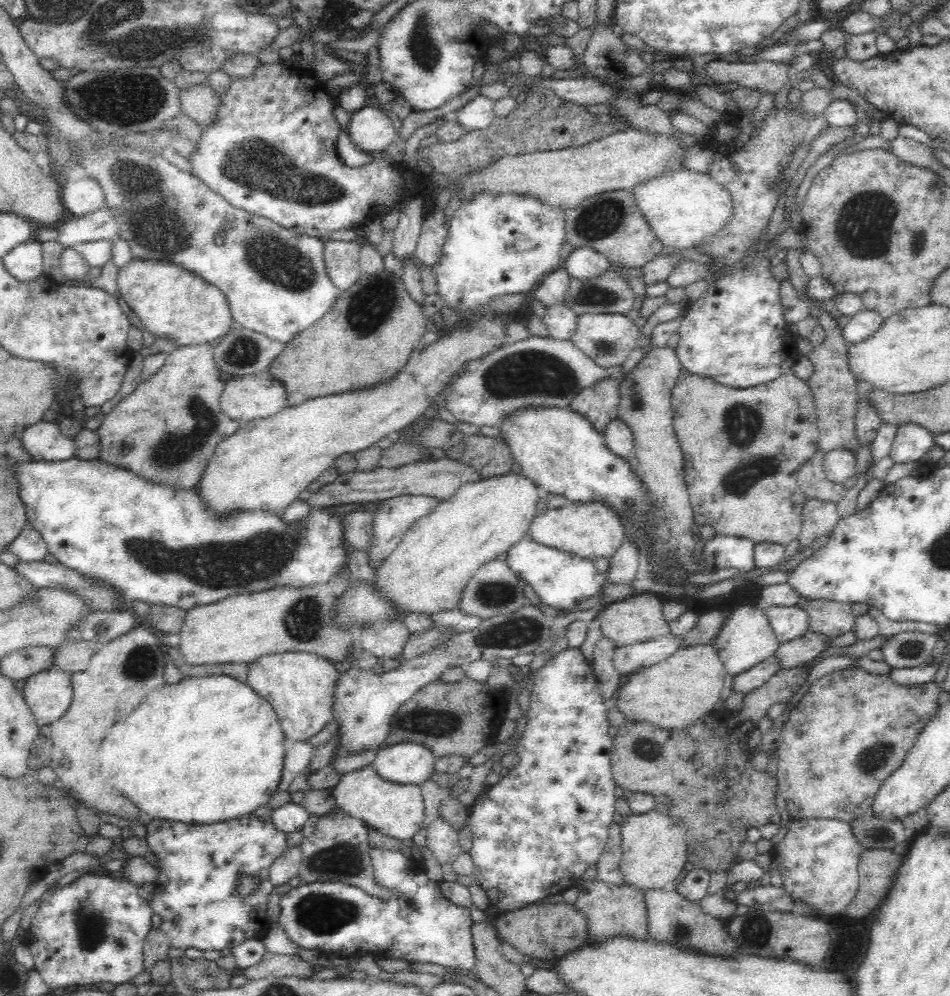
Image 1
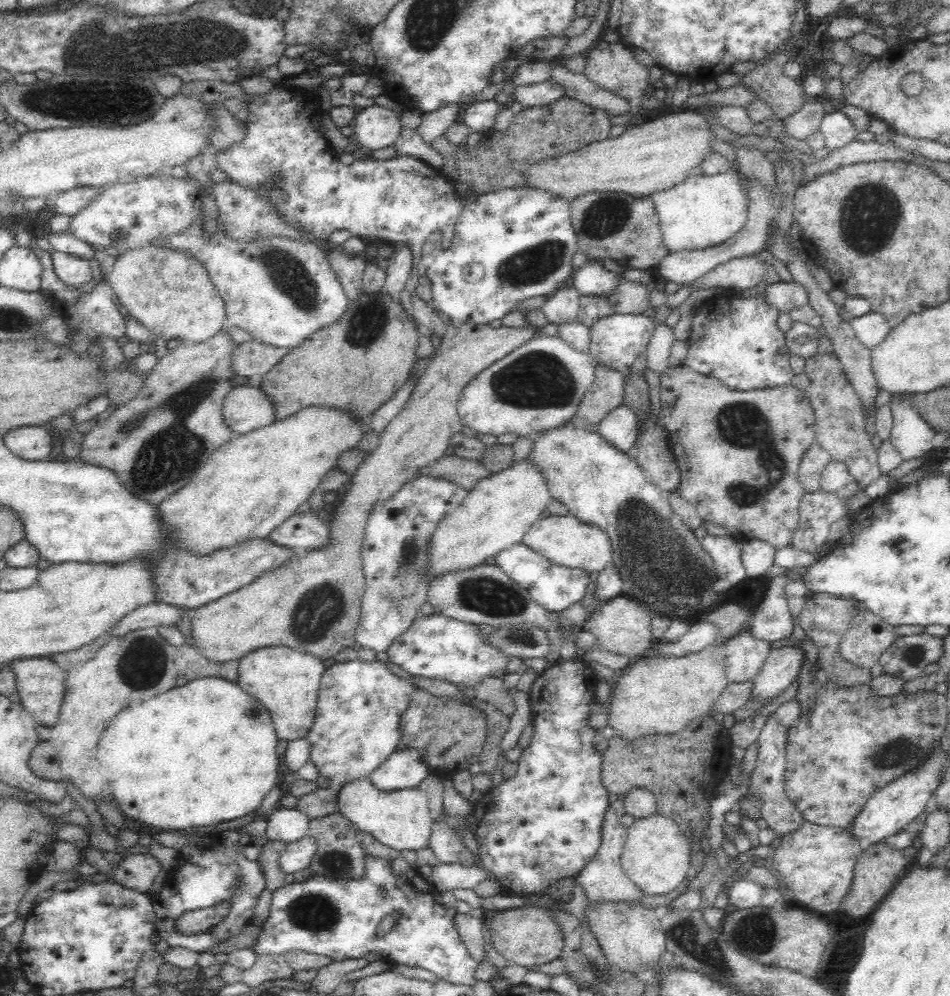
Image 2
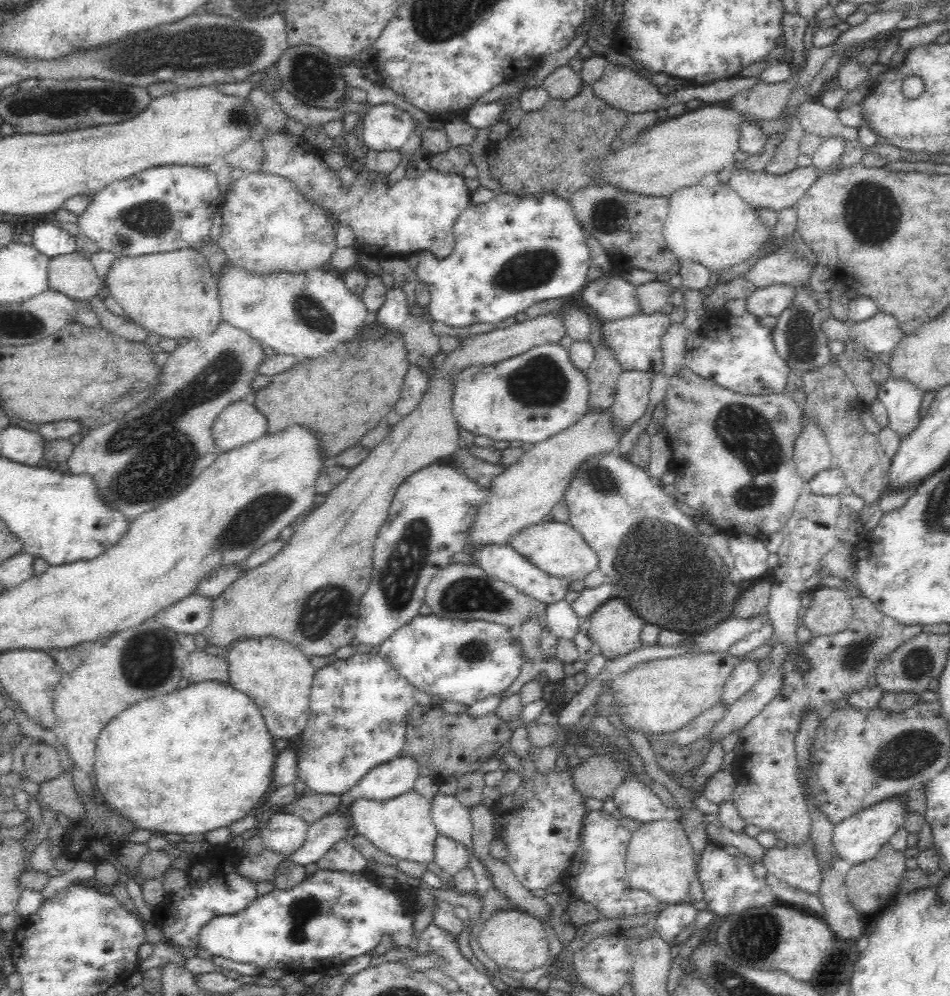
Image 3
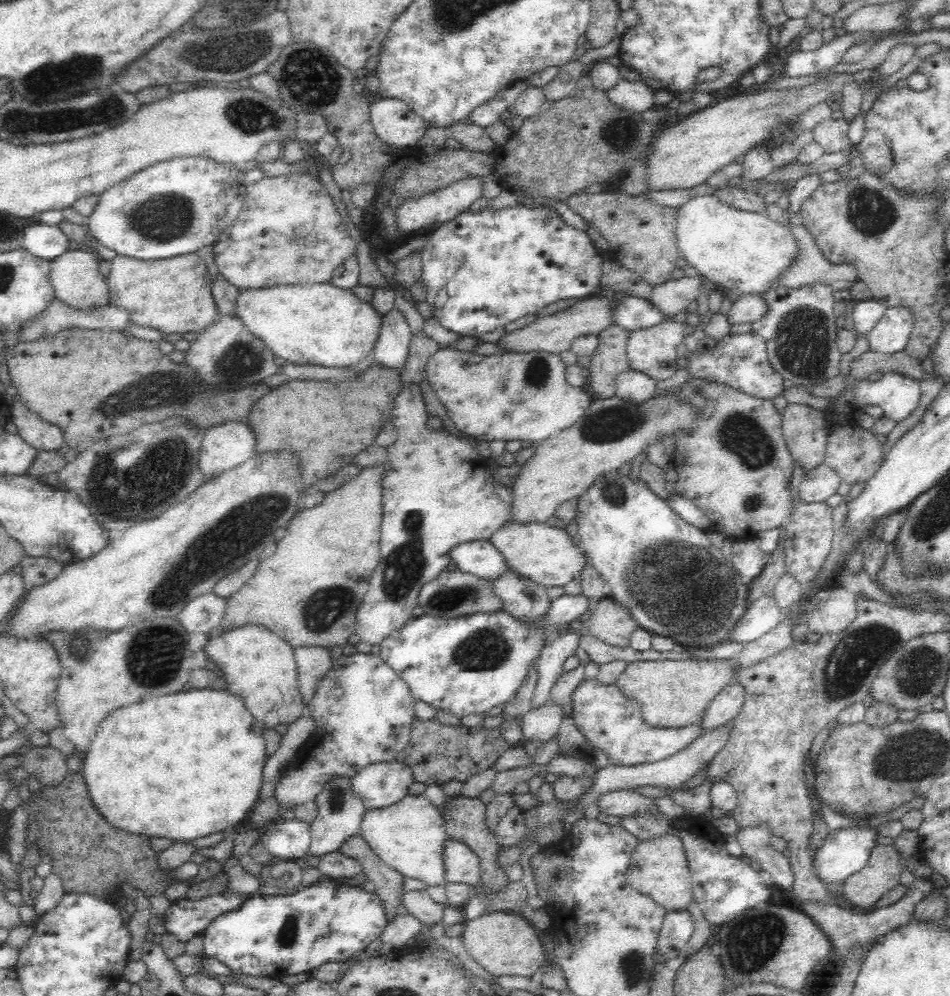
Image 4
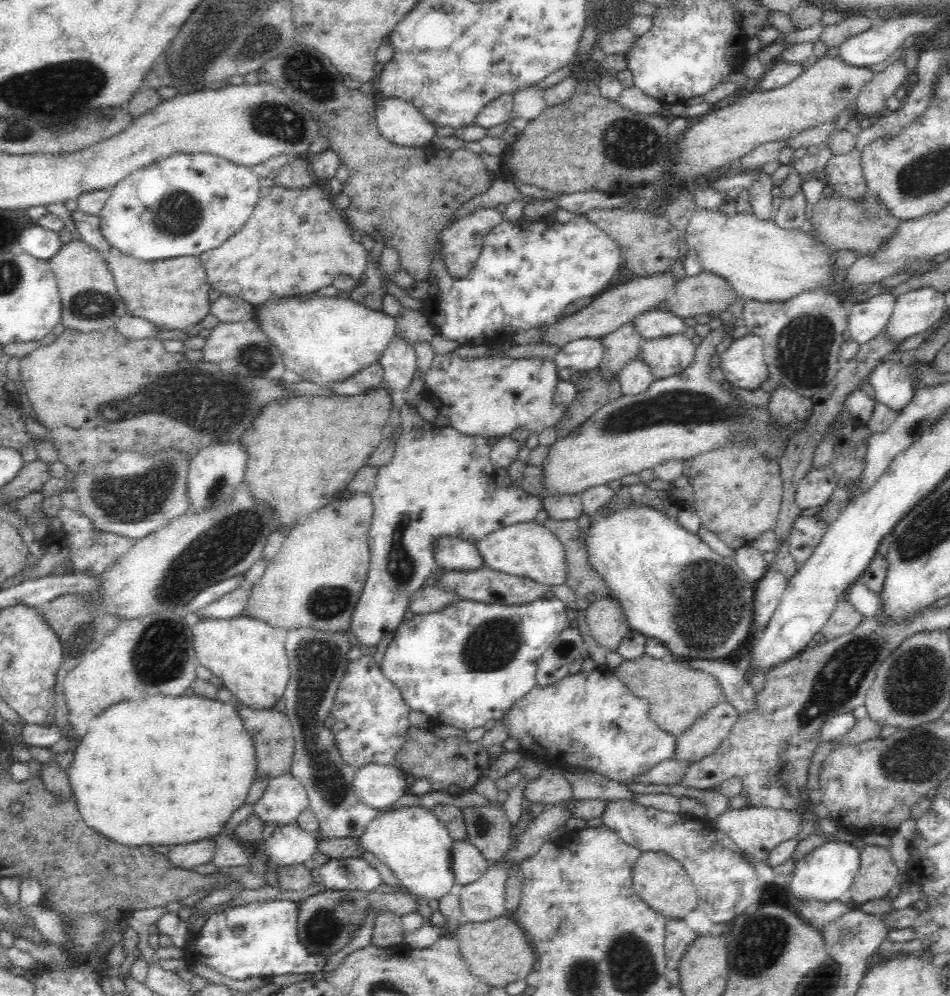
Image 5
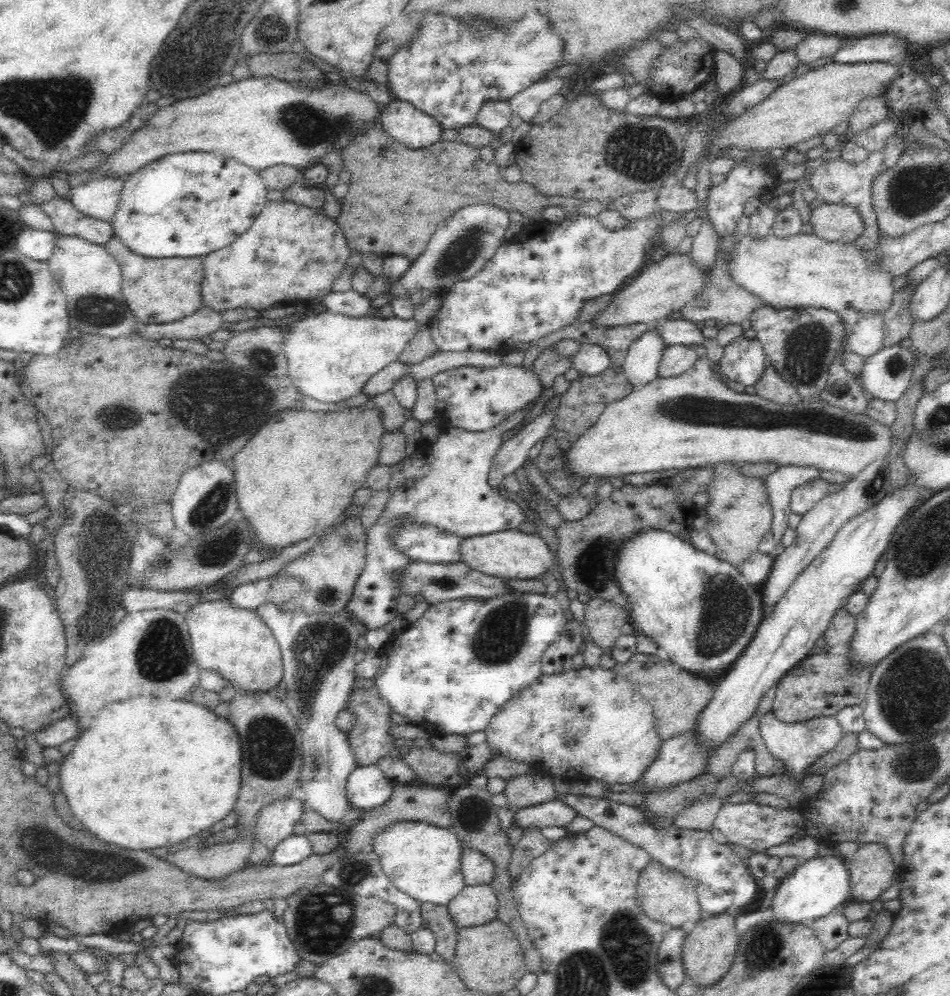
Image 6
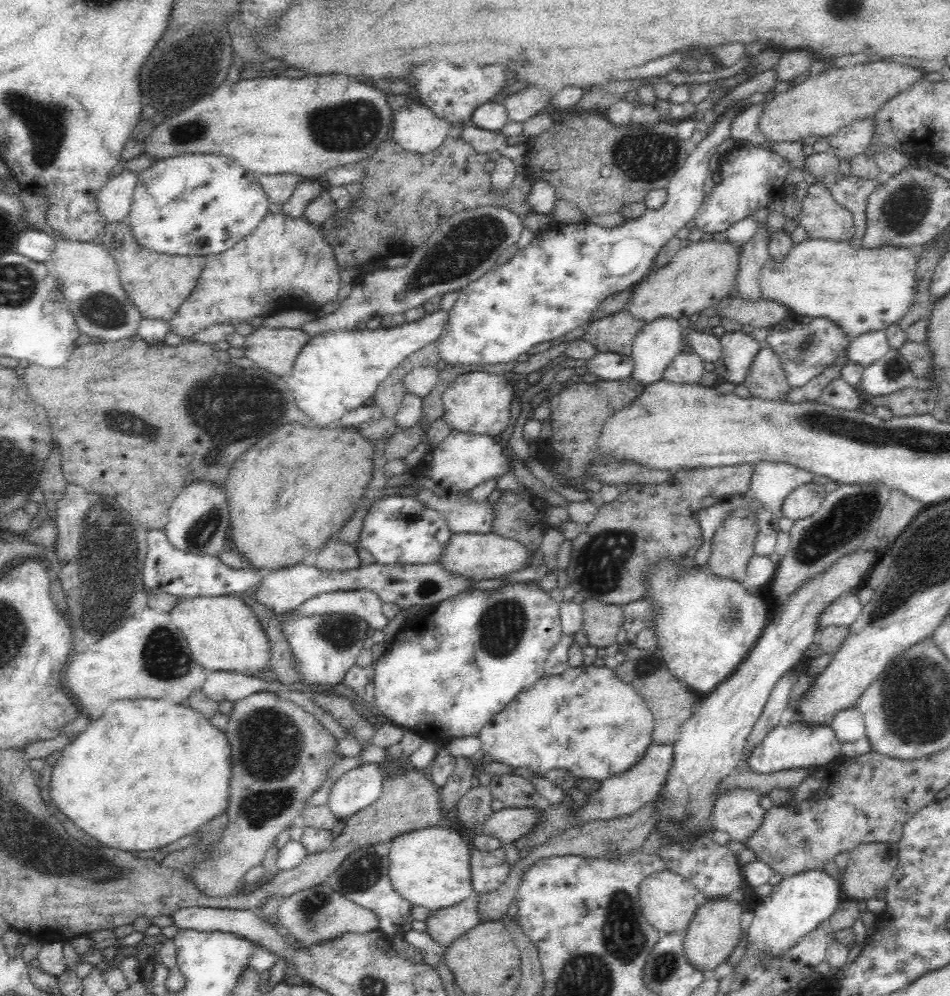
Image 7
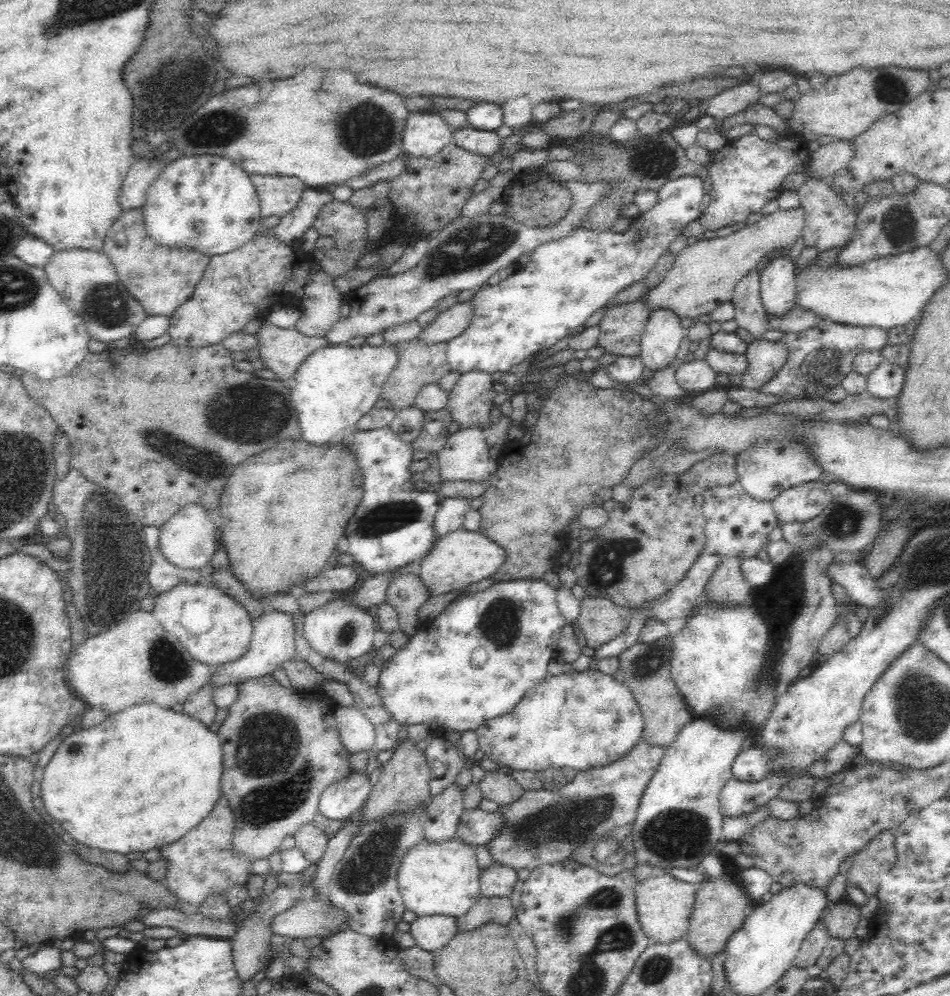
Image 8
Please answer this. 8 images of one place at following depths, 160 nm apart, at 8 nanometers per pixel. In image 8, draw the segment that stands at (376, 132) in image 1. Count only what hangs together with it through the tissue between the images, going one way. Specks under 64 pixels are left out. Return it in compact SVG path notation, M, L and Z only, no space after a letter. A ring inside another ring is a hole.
M436 112L412 113L402 137L405 154L430 158L453 143L453 130Z

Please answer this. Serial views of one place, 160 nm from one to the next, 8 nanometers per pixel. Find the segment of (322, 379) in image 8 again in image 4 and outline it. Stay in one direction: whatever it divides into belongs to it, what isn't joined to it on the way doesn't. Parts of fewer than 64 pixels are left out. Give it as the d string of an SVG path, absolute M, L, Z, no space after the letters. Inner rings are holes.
M332 284L312 286L272 286L262 290L241 291L236 298L236 314L246 328L266 344L280 360L292 364L332 367L356 367L366 364L380 336L383 315L371 304L361 302L351 290L334 288Z

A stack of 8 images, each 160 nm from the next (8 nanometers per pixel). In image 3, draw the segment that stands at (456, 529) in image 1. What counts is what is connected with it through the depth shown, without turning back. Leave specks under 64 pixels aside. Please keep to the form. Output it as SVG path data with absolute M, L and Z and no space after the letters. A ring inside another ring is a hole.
M589 410L573 426L534 443L518 462L508 465L494 478L487 499L479 506L467 542L507 544L522 528L546 520L554 505L563 500L573 476L587 460L608 453L619 454L618 446L624 432L618 432L613 426L612 410Z

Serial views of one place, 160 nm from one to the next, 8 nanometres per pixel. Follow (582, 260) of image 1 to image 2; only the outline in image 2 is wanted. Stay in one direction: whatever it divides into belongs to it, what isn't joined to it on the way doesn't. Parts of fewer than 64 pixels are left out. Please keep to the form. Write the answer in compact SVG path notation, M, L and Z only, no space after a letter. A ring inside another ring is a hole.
M598 260L588 261L582 270L575 270L572 286L581 296L608 298L620 286L621 275L602 267Z

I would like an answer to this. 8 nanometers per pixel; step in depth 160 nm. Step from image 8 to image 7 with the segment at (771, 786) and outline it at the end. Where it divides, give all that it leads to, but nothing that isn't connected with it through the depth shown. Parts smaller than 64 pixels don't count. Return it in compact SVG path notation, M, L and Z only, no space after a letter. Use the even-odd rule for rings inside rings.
M733 789L718 796L712 814L714 830L722 830L731 840L743 843L762 824L766 811L759 801L764 796L768 793L752 789Z

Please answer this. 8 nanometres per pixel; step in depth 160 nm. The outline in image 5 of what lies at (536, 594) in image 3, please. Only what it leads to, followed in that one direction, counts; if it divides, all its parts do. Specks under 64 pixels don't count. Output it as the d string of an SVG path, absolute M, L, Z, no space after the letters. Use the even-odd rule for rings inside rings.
M440 536L432 544L435 565L445 570L476 570L484 562L476 545L460 537Z

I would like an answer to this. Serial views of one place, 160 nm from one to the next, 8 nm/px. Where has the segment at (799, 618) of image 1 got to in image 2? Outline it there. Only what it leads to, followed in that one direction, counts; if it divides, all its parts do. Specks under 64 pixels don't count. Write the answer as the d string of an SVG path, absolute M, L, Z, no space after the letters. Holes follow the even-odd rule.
M771 573L771 581L764 599L755 608L748 631L756 639L764 639L769 643L786 639L792 634L794 620L790 615L785 586L792 581L786 575Z

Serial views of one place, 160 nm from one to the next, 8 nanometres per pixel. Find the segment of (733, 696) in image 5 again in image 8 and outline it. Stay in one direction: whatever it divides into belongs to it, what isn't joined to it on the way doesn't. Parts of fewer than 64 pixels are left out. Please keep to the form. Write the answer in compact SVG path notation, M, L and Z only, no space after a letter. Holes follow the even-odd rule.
M747 744L736 755L732 764L732 777L741 782L754 783L766 779L771 770L771 758L757 745Z

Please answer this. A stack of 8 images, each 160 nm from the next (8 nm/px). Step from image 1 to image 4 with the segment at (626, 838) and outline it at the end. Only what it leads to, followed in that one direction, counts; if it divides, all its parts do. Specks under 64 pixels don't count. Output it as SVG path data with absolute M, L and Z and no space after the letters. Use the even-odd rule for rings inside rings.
M678 836L654 837L639 842L630 857L627 881L633 890L648 896L667 911L684 911L693 902L691 874L682 841Z

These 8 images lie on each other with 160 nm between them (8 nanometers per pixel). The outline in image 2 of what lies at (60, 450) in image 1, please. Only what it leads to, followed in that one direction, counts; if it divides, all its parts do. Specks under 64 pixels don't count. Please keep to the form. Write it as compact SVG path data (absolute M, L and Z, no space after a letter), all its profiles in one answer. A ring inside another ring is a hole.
M44 425L8 430L6 434L2 435L2 440L12 454L27 461L47 460L50 450L52 450L52 435L44 429Z

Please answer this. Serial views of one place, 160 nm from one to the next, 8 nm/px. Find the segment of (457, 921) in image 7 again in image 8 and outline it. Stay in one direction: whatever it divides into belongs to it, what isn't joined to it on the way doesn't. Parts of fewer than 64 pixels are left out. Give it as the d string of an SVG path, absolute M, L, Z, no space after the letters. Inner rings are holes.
M444 915L416 917L414 922L409 923L408 933L414 937L414 944L417 947L436 952L458 933L456 917Z

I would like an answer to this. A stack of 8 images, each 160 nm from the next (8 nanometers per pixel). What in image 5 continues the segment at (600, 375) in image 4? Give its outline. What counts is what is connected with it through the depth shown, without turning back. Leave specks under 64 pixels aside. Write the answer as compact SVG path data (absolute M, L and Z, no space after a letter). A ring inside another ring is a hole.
M632 323L622 325L599 340L604 352L598 367L604 378L616 377L624 365L637 358L644 342L642 335Z

